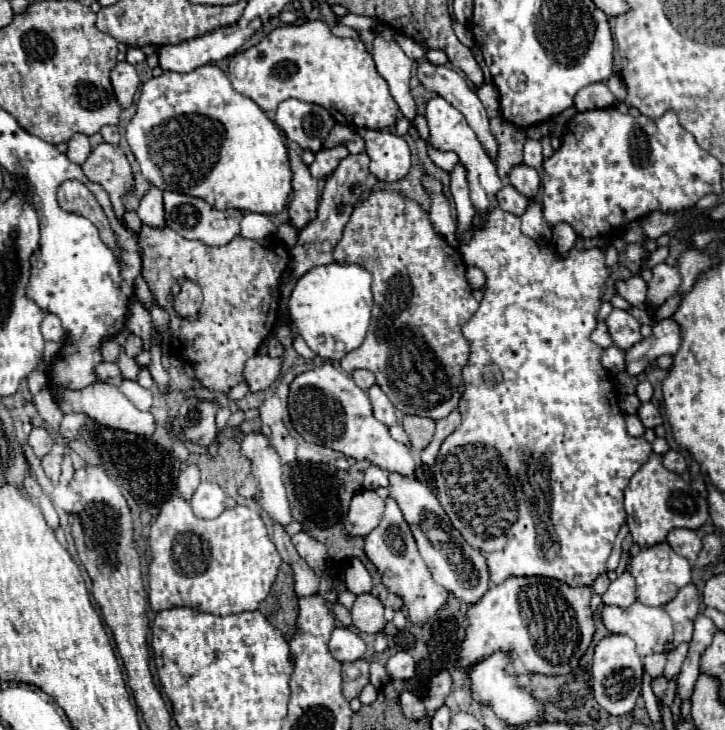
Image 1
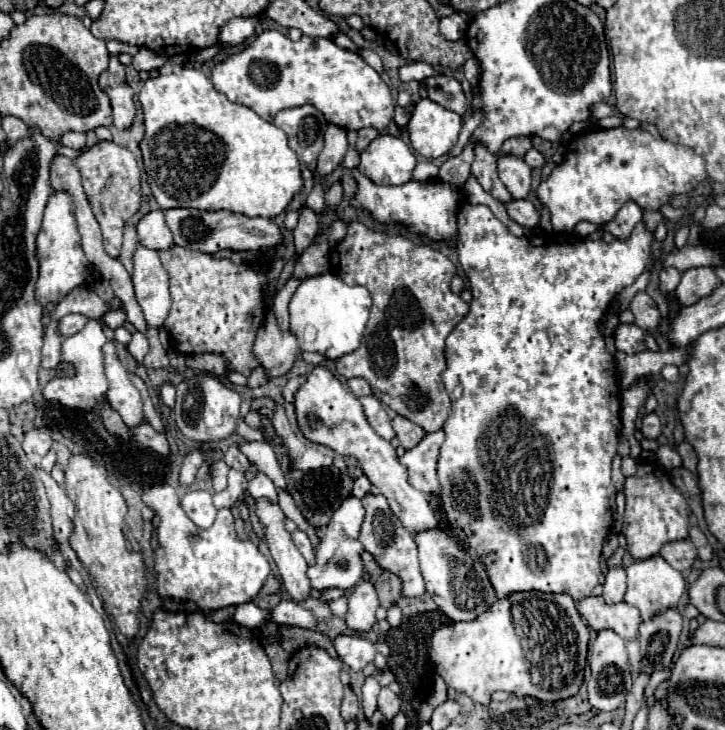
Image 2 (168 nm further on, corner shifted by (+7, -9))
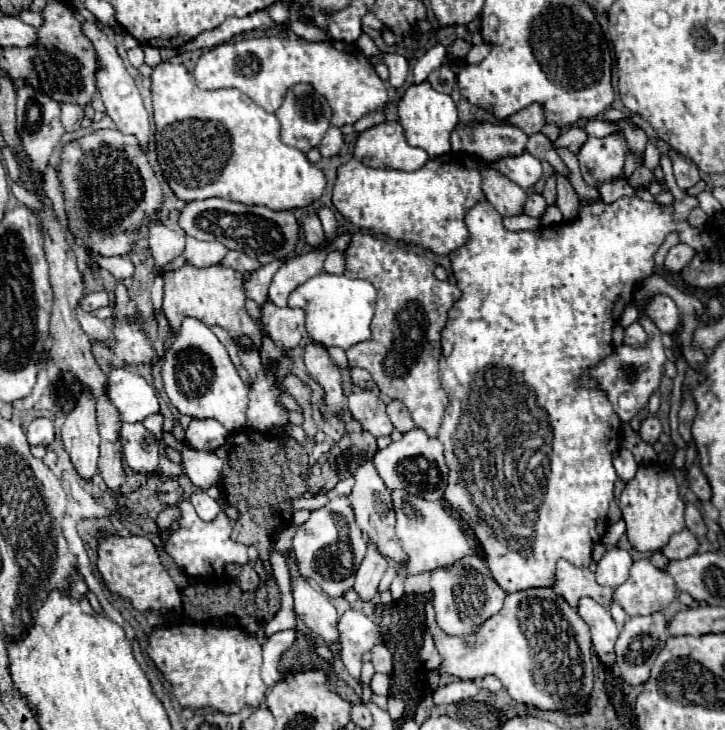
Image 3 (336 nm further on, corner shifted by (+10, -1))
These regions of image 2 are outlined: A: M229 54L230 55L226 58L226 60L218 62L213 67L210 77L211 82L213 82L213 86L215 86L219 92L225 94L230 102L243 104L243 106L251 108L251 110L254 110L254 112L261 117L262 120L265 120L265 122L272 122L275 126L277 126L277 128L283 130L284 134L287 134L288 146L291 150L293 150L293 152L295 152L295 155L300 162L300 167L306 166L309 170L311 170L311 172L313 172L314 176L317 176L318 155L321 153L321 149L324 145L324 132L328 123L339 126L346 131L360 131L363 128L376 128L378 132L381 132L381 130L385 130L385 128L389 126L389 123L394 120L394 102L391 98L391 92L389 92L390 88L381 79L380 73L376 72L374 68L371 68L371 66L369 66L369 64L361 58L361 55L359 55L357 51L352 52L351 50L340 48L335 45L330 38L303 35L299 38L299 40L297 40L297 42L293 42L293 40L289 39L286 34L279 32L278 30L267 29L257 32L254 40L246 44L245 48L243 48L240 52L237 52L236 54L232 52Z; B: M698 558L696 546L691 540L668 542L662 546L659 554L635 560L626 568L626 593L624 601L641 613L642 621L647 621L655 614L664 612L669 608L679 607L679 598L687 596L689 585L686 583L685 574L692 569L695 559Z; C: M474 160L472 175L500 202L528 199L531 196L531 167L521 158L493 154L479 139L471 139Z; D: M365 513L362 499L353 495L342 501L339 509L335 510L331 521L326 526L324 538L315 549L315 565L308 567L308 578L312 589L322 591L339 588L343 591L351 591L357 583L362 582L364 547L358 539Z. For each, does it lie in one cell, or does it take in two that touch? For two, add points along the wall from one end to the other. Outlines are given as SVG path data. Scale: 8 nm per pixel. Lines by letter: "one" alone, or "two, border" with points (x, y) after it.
A: two, border (273, 122), (272, 118), (281, 109), (310, 103), (324, 117), (327, 123)
B: two, border (659, 553), (670, 565), (684, 574)
C: two, border (498, 155), (496, 161), (498, 177), (514, 199)
D: one

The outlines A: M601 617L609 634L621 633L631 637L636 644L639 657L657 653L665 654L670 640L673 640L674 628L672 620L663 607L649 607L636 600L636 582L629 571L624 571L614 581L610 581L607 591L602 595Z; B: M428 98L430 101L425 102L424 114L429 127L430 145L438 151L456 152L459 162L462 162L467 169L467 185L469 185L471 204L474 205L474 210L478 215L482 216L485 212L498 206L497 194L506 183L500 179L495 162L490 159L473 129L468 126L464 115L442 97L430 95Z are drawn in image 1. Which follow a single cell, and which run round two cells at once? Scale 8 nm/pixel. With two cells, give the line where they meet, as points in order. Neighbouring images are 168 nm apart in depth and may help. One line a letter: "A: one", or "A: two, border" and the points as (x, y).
A: two, border (636, 600), (625, 607), (604, 604)
B: one

